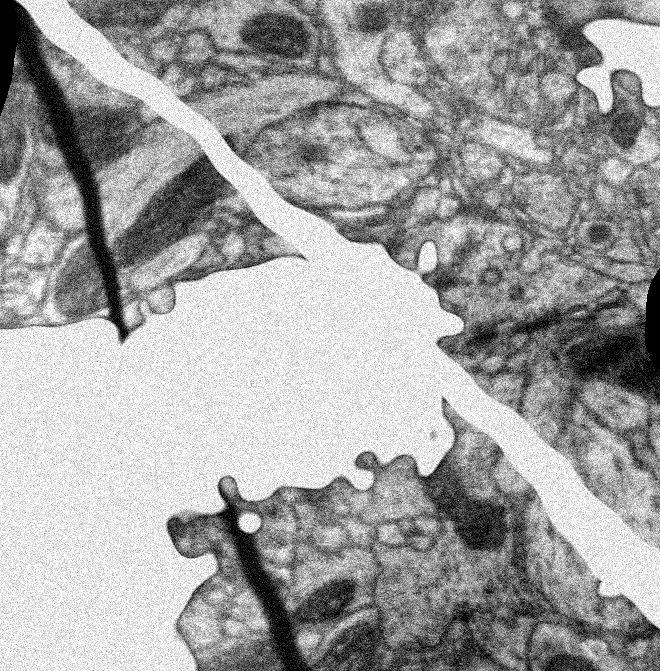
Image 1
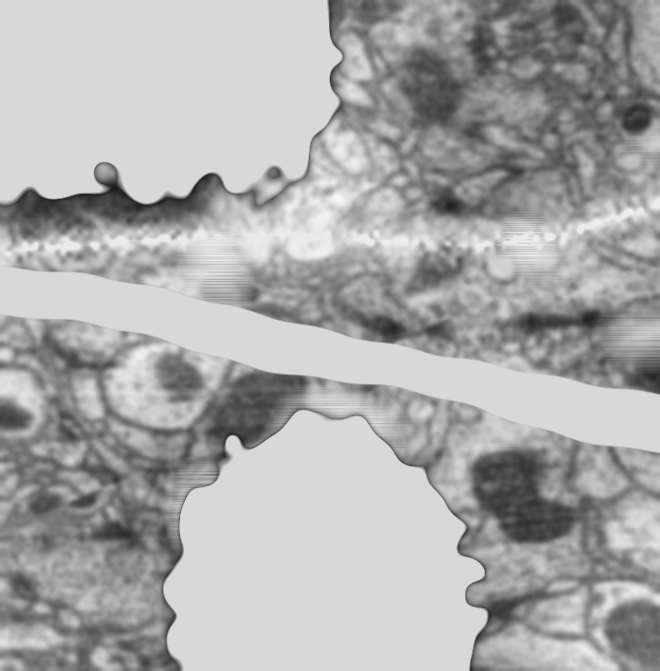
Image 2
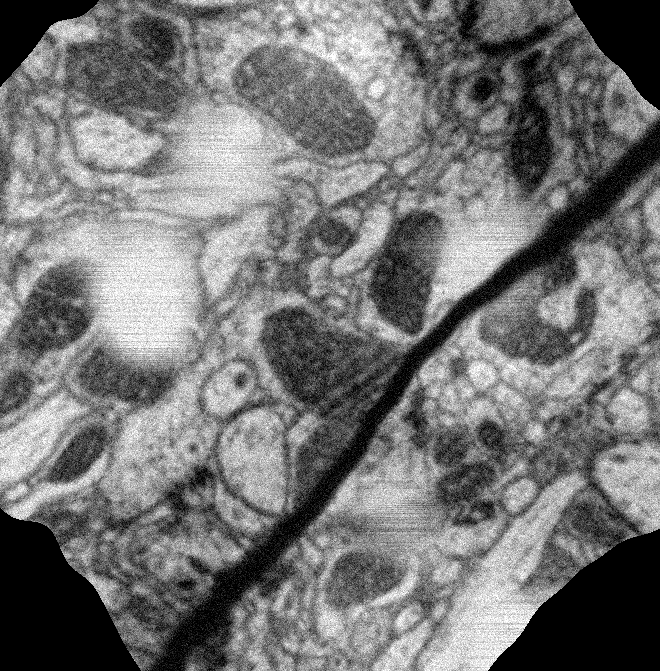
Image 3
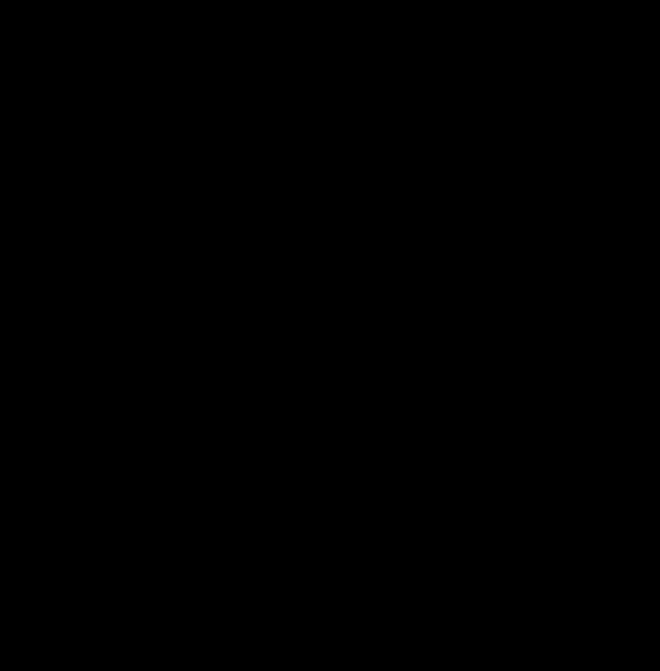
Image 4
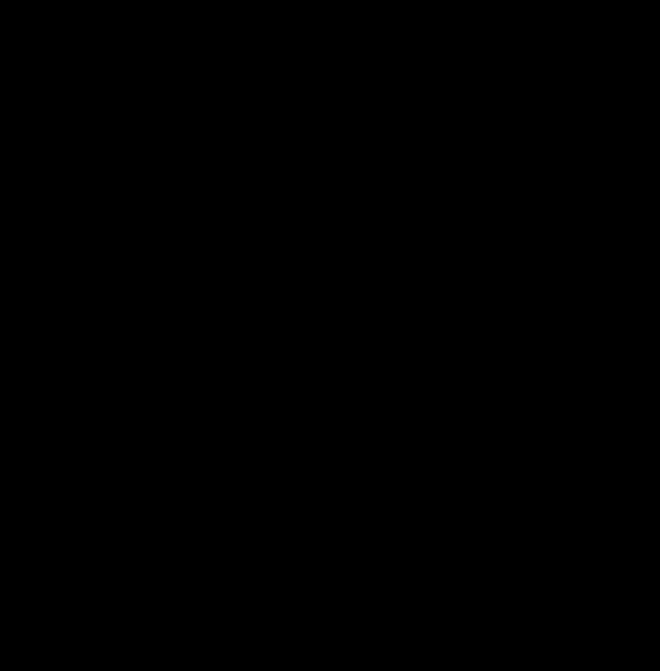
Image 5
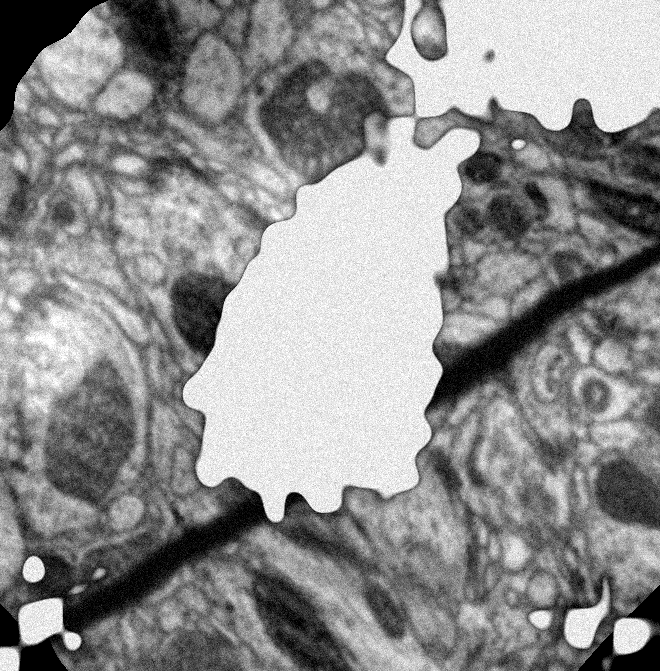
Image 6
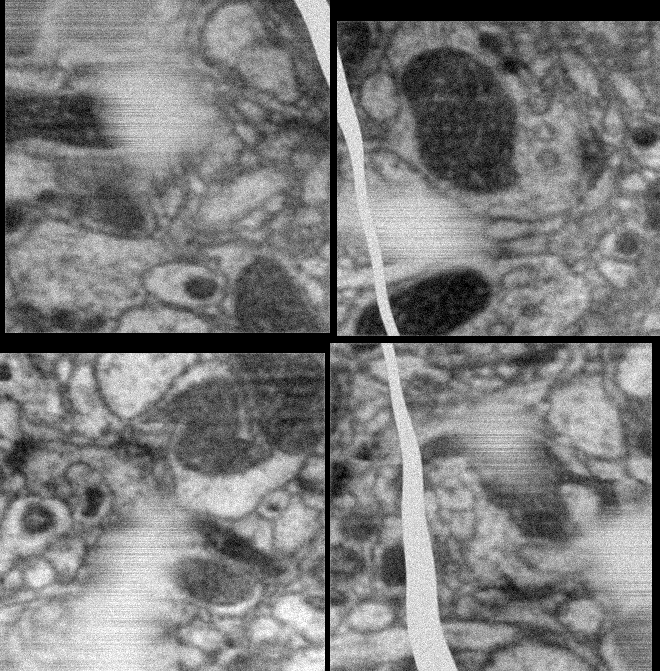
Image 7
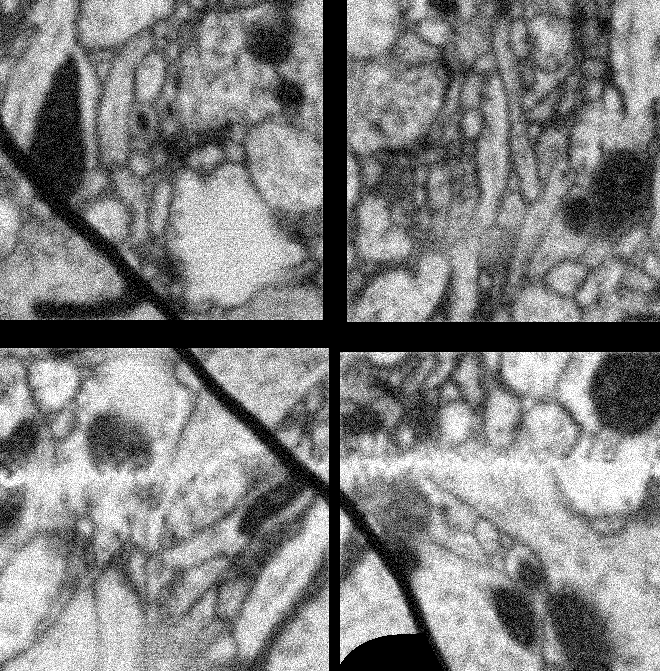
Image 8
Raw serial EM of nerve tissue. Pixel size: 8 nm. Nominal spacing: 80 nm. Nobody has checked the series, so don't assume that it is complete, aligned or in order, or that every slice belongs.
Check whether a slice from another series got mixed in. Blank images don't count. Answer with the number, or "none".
8

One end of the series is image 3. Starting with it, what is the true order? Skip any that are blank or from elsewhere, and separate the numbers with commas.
3, 7, 6, 2, 1

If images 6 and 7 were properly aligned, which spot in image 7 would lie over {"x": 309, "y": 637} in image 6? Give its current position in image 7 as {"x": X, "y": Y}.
{"x": 78, "y": 122}

